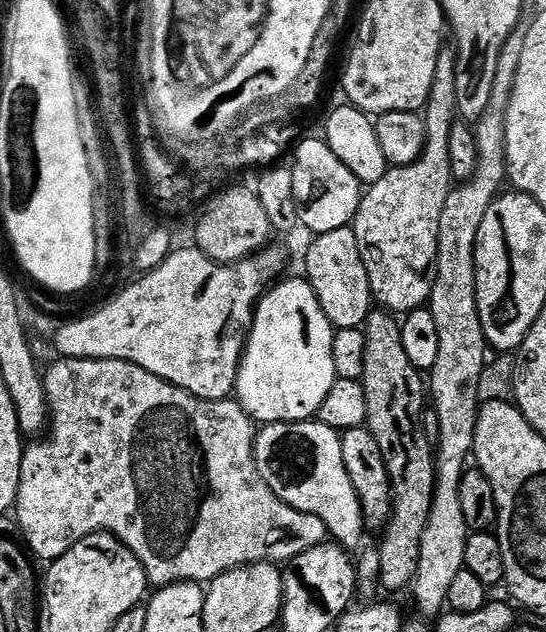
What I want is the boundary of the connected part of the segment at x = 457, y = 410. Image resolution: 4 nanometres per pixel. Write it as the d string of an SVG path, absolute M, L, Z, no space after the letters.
M519 24L511 32L507 44L499 52L499 64L495 68L495 88L491 88L491 101L487 104L483 116L479 116L473 126L473 135L477 145L477 163L475 172L466 182L454 185L447 196L447 204L443 204L443 216L439 216L439 240L437 241L437 265L433 276L433 291L429 297L427 308L431 316L435 316L435 328L439 328L439 356L435 356L435 364L427 378L427 390L431 395L431 409L439 412L439 436L435 440L435 465L437 468L434 484L433 503L430 508L430 519L421 540L421 558L418 560L417 573L411 585L413 598L417 606L427 613L437 616L446 609L451 584L455 576L465 569L465 549L471 531L467 528L467 520L463 520L463 504L459 504L459 484L463 480L467 463L470 461L475 444L475 428L477 415L482 405L479 396L479 384L485 377L487 359L485 350L487 343L483 324L479 320L477 307L477 289L475 288L475 244L479 236L479 228L483 224L483 216L487 216L487 208L491 208L494 198L502 189L501 181L507 178L505 169L505 117L507 104L511 100L511 92L515 84L515 72L519 72L519 56L523 52L523 40L527 40L528 25Z

